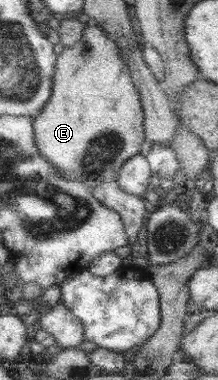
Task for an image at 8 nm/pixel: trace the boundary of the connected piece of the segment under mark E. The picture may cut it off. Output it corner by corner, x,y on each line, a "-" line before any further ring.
89,26
81,41
60,53
54,76
54,92
46,109
34,118
36,144
40,152
67,177
85,183
91,191
117,182
123,165
139,154
146,138
146,115
141,94
135,89
130,66
123,61
119,45
107,35
102,26

